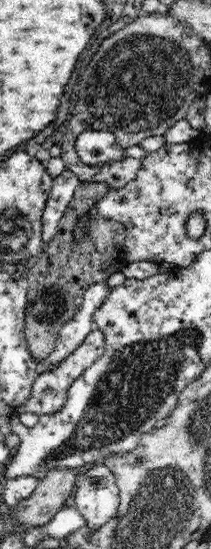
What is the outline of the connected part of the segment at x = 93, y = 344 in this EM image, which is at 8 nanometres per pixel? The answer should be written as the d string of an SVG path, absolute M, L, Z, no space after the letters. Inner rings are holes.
M92 329L88 336L84 339L84 343L71 354L66 357L60 364L56 365L52 370L46 370L45 373L37 376L33 382L31 393L25 399L17 412L20 413L35 413L38 416L51 415L57 413L64 407L64 403L68 398L68 391L70 385L75 381L88 367L91 367L97 361L102 353L105 351L105 336L101 331Z

